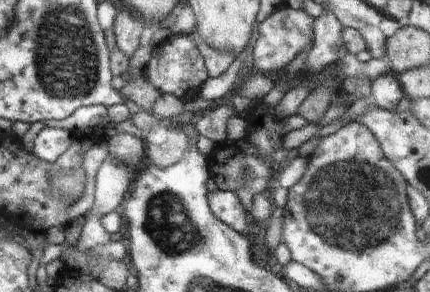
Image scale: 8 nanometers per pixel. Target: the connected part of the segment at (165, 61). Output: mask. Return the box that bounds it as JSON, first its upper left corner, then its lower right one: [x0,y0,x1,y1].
[150,34,209,102]

